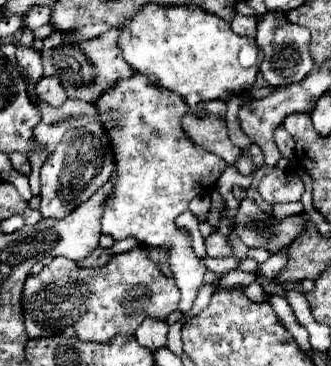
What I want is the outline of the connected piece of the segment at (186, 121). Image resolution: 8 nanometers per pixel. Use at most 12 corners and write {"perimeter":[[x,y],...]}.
{"perimeter":[[224,116],[180,124],[192,144],[222,156],[232,166],[240,148],[230,142]]}

